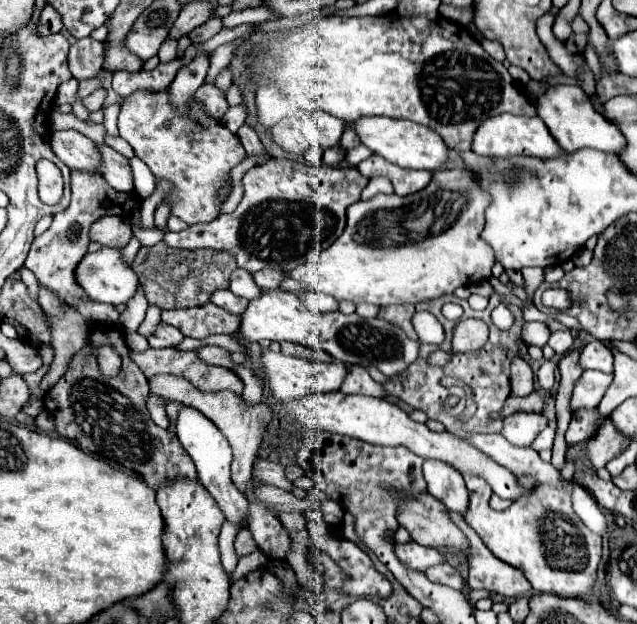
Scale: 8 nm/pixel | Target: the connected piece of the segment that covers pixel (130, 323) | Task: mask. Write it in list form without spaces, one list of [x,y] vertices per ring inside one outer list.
[[[138,285],[138,291],[134,293],[132,299],[128,299],[126,303],[126,311],[120,315],[120,321],[118,321],[118,327],[126,333],[136,333],[140,323],[144,321],[144,313],[148,309],[148,301],[144,297],[144,291],[142,291],[142,285]]]

